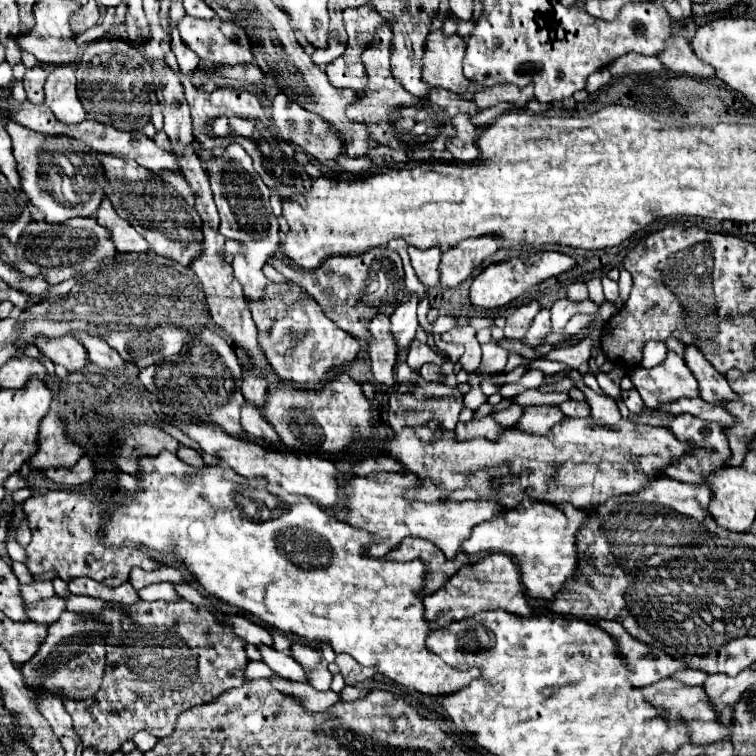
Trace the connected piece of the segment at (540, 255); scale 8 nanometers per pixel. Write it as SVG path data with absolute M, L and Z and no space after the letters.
M530 252L528 256L522 256L522 258L512 258L508 262L490 264L472 282L470 300L474 306L480 306L480 308L498 308L498 306L510 304L512 300L522 296L528 288L542 284L544 280L554 278L558 274L564 274L564 272L572 270L574 266L576 266L576 260L566 254L560 254L560 252Z

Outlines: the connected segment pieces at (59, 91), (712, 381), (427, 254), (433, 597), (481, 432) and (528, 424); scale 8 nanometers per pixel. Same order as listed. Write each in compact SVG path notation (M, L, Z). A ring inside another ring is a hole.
M72 66L50 68L44 84L46 106L52 110L56 120L64 124L80 124L86 120L86 112L76 92L76 74Z
M684 348L684 360L686 366L692 370L692 374L696 376L698 384L700 384L700 398L710 402L710 404L718 404L720 400L734 400L734 392L728 386L724 374L720 374L704 356L702 352L698 352L698 348Z
M410 248L410 260L414 266L414 272L418 276L418 280L424 286L436 286L438 284L438 264L442 258L442 250L440 248L430 248L430 250L418 250L418 248Z
M488 554L478 564L458 570L440 590L424 598L424 618L428 622L448 624L444 620L460 620L460 608L466 608L472 612L482 610L482 608L500 608L516 616L532 614L526 594L522 592L522 584L518 580L518 568L504 554Z
M492 416L480 418L480 420L472 420L468 424L458 424L456 426L456 436L458 440L470 440L470 438L488 438L488 440L496 440L500 434L500 426L494 422Z
M526 406L518 428L532 434L544 434L552 424L558 424L564 418L558 406Z

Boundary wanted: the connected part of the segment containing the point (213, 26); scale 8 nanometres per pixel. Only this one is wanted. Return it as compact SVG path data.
M184 16L180 22L176 22L176 28L180 32L182 42L196 52L204 64L212 64L212 66L220 66L220 64L244 64L244 62L252 62L252 44L248 38L240 38L240 26L232 24L232 22L224 22L218 18L212 20L202 20L202 18L192 18L192 16Z

